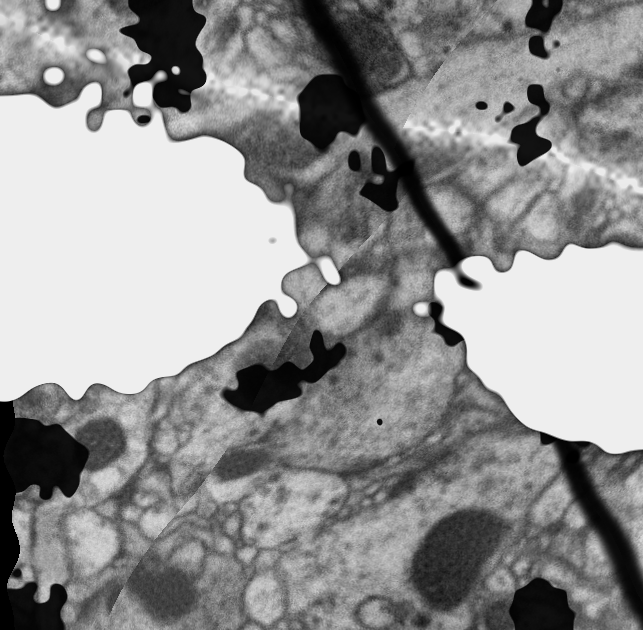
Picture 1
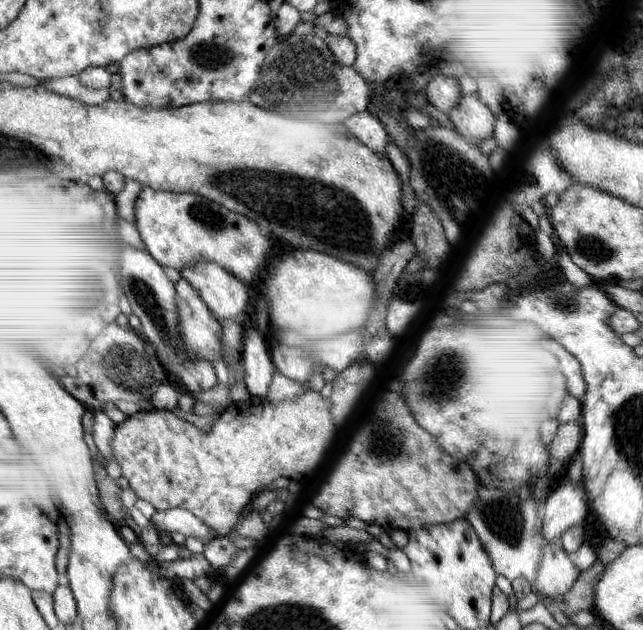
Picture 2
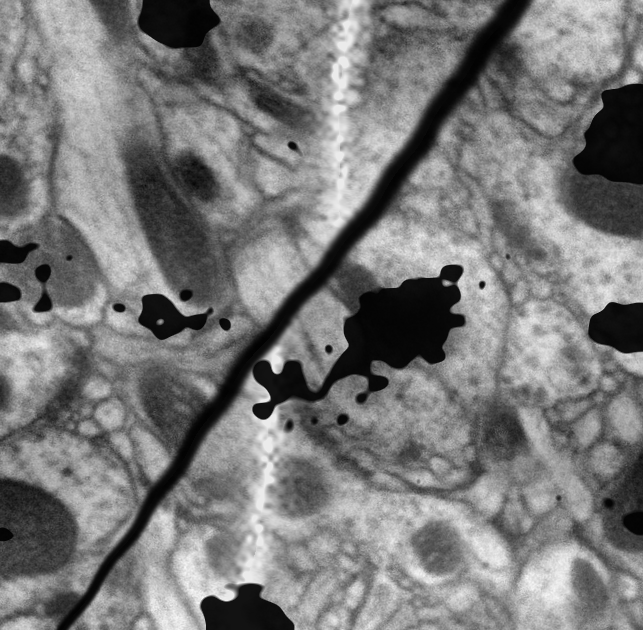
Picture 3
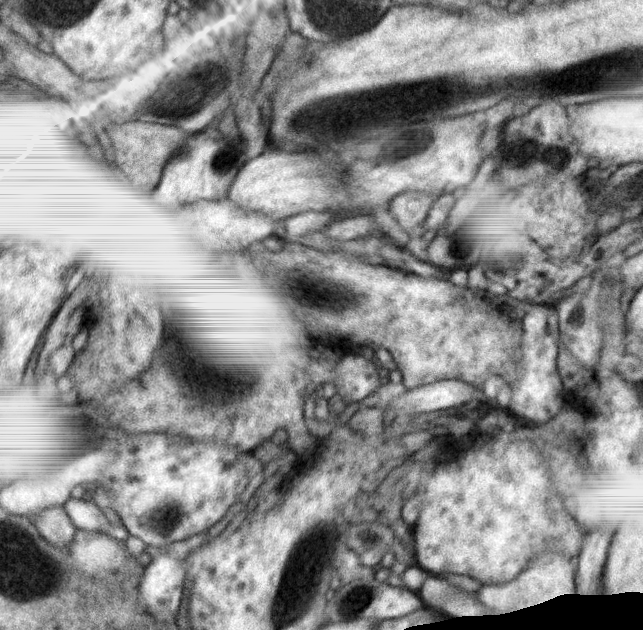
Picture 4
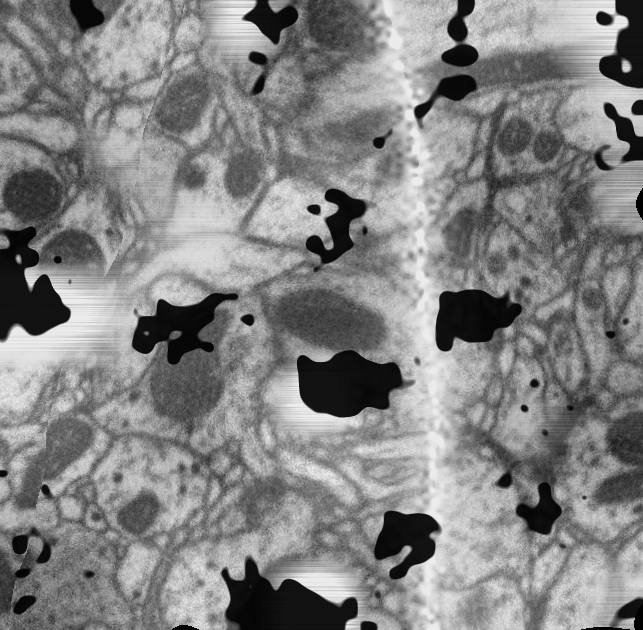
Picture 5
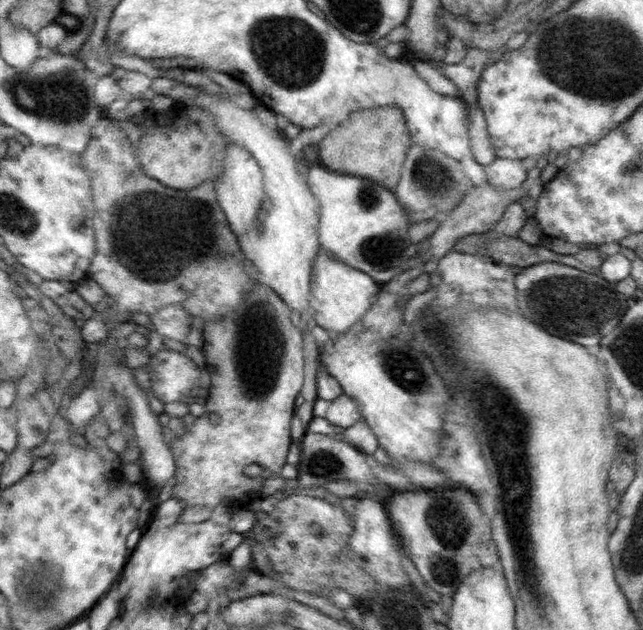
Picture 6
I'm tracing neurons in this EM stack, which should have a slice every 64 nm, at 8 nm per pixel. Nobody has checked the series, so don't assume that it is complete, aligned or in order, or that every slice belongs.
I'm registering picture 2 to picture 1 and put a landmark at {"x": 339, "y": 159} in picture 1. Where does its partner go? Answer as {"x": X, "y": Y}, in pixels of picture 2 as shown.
{"x": 434, "y": 221}

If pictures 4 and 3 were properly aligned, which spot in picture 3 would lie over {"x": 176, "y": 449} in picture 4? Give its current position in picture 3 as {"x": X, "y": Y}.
{"x": 509, "y": 358}

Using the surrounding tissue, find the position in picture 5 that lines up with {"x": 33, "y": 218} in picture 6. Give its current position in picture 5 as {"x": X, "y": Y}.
{"x": 146, "y": 495}

